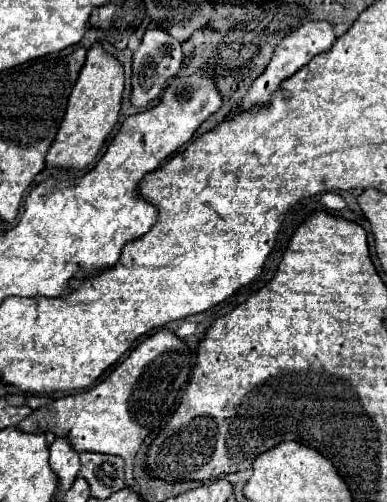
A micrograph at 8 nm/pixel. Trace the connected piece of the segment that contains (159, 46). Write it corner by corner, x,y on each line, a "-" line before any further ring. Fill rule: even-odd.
151,28
145,32
143,42
139,50
133,54
133,76
131,76
131,104
133,106
147,106
151,100
159,98
159,94
165,88
165,82
173,76
177,76
181,68
183,52
181,52
181,42
177,42
173,36
169,36
165,30

